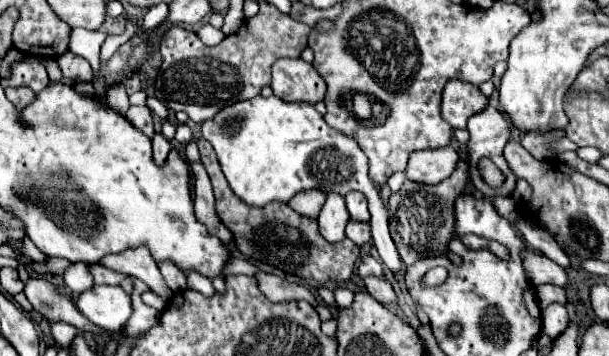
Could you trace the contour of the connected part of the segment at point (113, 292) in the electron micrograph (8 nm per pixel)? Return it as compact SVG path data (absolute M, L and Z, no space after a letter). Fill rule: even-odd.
M93 285L77 297L75 305L89 321L113 333L121 333L131 317L131 299L121 287Z

